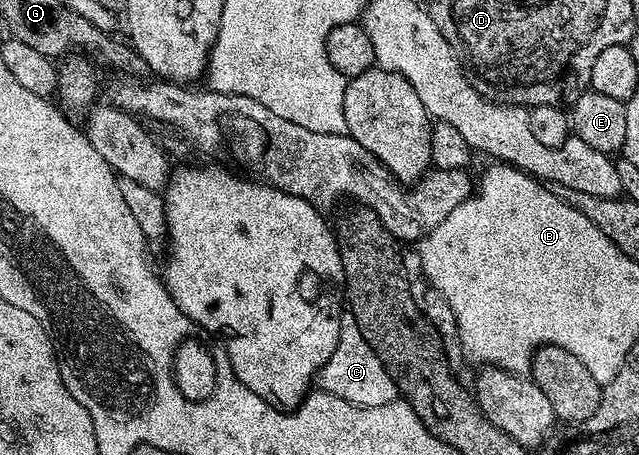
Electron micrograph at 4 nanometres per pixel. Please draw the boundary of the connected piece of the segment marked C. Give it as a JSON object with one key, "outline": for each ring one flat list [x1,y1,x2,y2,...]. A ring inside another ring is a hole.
{"outline":[[351,312,341,315,339,340,331,358,319,373,319,384,322,391,335,394,344,401,365,408,386,405,387,402,395,400,399,394,382,360,371,350,371,346,368,346,363,334,360,333,359,326,355,325,355,318]]}

